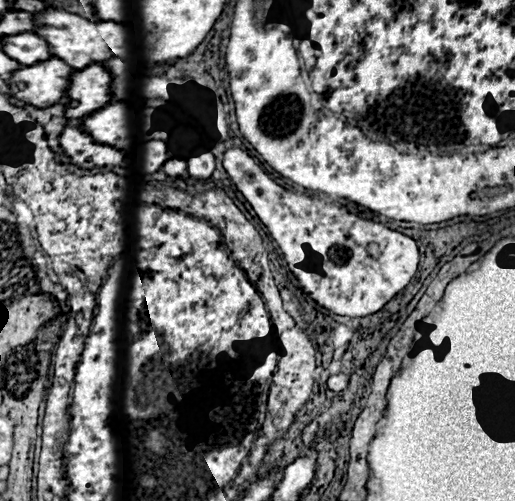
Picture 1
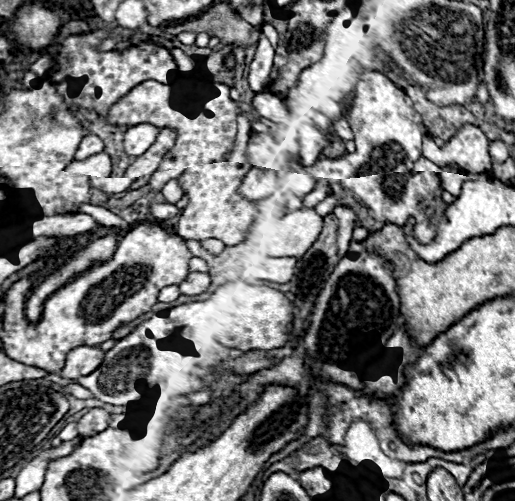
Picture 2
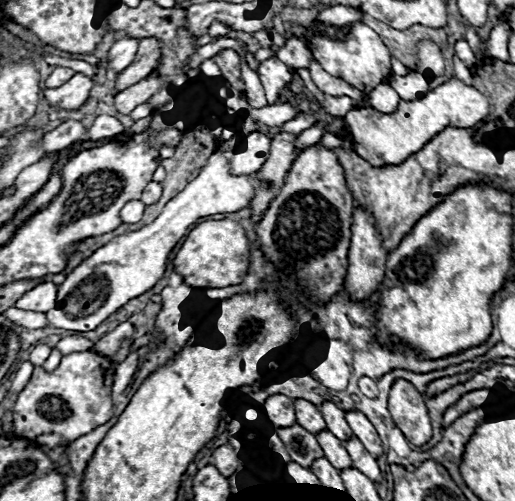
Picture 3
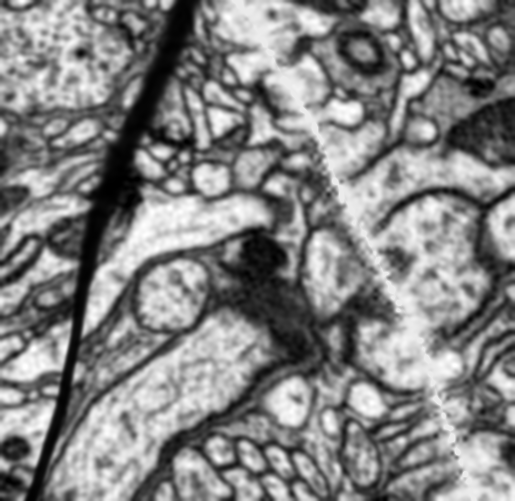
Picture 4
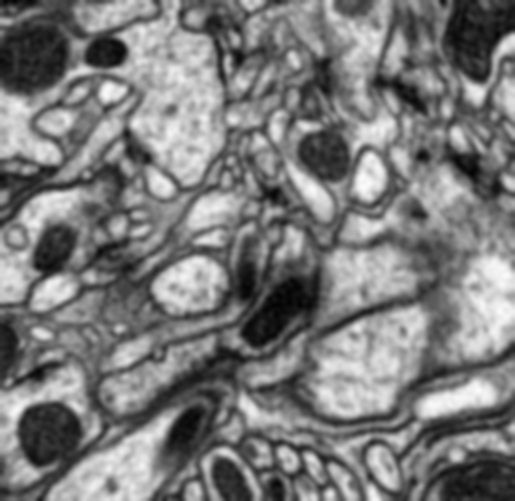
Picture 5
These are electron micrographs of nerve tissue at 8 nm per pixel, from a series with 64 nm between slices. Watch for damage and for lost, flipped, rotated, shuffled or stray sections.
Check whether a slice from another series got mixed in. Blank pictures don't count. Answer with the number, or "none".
1

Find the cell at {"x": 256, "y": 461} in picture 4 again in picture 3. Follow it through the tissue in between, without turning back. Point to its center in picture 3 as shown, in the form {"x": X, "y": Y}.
{"x": 310, "y": 416}

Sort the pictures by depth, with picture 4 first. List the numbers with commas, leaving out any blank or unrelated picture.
4, 3, 2, 5

